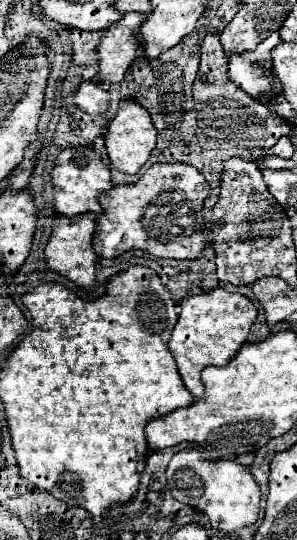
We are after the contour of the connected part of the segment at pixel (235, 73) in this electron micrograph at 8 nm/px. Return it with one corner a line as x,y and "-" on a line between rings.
257,47
255,51
247,53
231,53
227,65
229,81
243,89
249,97
255,97
259,103
263,103
269,111
271,105
267,105
263,93
271,89
271,77
267,77
267,69
273,71
271,51
273,47

